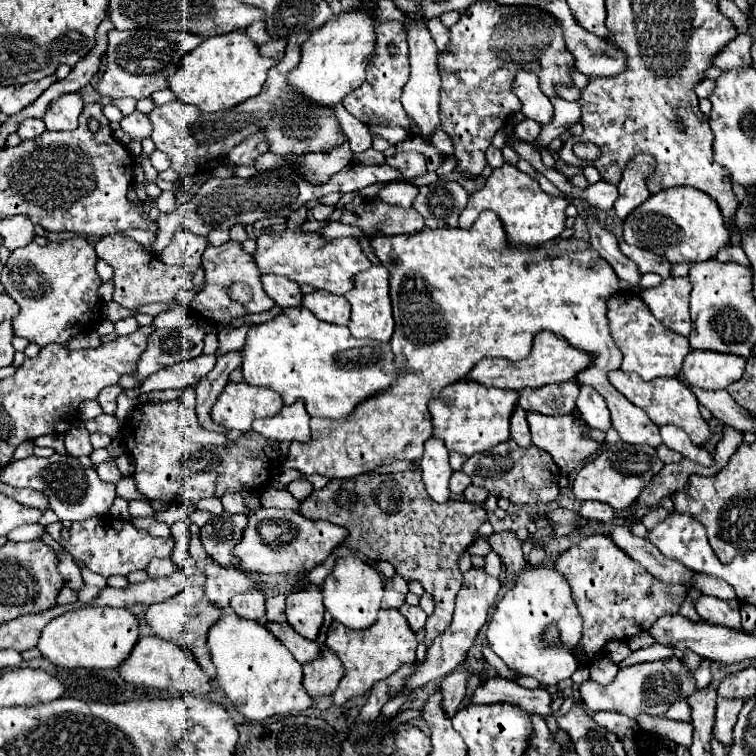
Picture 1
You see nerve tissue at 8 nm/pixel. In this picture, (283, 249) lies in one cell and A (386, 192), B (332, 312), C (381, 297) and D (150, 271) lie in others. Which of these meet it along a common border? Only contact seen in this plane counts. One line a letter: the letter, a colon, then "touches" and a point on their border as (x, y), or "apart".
A: apart
B: touches (330, 292)
C: touches (354, 277)
D: apart

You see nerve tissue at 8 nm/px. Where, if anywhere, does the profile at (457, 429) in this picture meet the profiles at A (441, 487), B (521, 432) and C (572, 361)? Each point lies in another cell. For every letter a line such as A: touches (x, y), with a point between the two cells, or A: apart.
A: touches (443, 442)
B: touches (509, 422)
C: touches (491, 386)

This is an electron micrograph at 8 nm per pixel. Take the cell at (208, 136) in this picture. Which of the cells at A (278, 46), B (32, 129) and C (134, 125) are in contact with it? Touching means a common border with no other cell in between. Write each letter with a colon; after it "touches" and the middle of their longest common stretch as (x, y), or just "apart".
A: touches (285, 48)
B: apart
C: touches (151, 124)

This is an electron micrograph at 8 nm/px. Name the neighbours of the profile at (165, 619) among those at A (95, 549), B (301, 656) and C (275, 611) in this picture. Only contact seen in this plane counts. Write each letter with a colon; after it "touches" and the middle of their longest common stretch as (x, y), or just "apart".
A: apart
B: apart
C: apart

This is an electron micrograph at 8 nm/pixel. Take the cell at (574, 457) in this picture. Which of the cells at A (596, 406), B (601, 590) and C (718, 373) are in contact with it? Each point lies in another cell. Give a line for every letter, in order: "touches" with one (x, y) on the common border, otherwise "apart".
A: touches (582, 420)
B: apart
C: apart

